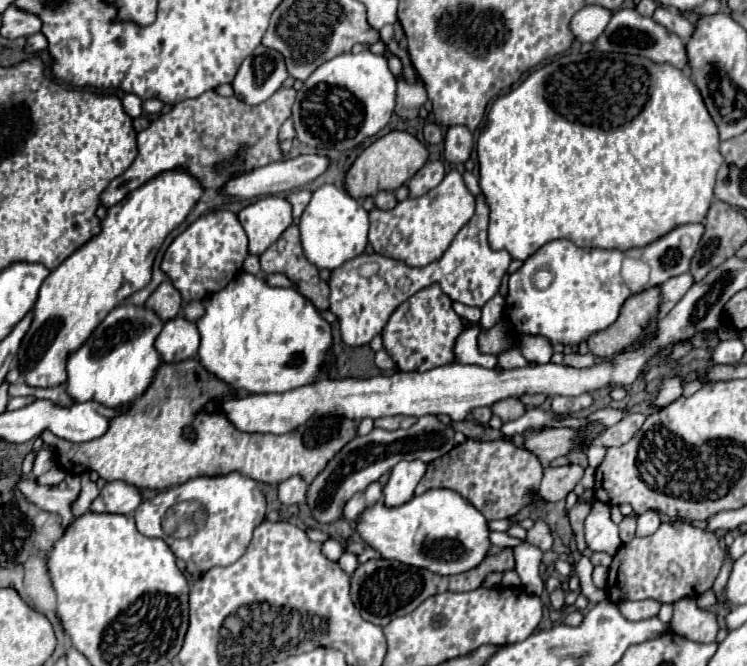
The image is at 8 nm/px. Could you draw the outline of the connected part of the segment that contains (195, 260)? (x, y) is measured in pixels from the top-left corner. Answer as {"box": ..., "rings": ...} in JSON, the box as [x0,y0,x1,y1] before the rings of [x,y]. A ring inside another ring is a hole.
{"box":[160,210,248,290],"rings":[[[214,210],[200,216],[172,240],[160,268],[170,280],[180,280],[180,290],[222,290],[236,278],[246,256],[248,238],[238,216],[230,210]]]}

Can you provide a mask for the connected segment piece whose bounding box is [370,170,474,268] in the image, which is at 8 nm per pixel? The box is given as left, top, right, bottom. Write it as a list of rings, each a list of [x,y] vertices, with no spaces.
[[[450,170],[444,180],[420,198],[406,198],[392,210],[370,212],[370,244],[374,252],[404,262],[410,268],[436,262],[448,250],[458,230],[474,216],[474,196],[468,192],[462,174]]]

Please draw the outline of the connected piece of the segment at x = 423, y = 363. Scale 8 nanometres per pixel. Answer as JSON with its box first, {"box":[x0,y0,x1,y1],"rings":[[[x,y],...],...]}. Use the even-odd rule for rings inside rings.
{"box":[382,284,462,372],"rings":[[[432,284],[410,296],[392,312],[386,328],[382,330],[384,350],[398,364],[398,370],[426,372],[430,368],[454,362],[452,346],[462,328],[462,320],[452,310],[452,300],[440,290],[438,284]]]}

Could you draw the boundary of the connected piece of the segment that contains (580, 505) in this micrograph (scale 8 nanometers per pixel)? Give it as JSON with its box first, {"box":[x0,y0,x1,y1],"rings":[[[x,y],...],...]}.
{"box":[569,498,596,550],"rings":[[[594,498],[590,503],[577,501],[576,504],[574,505],[574,507],[569,512],[570,525],[571,525],[572,532],[573,532],[573,535],[575,537],[575,540],[576,540],[576,534],[574,534],[574,528],[580,528],[580,530],[582,530],[582,536],[584,536],[584,550],[587,548],[587,544],[585,542],[585,535],[584,535],[584,521],[585,521],[586,517],[588,516],[590,509],[591,509],[591,506],[595,500],[596,499]]]}

